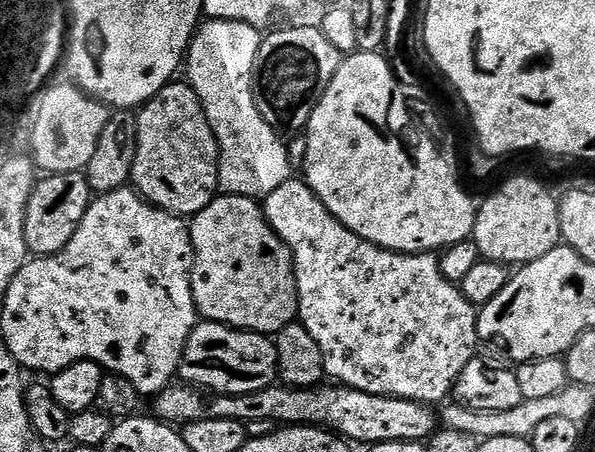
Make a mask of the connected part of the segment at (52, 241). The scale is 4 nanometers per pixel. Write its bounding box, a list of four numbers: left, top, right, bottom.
[23,172,93,256]

